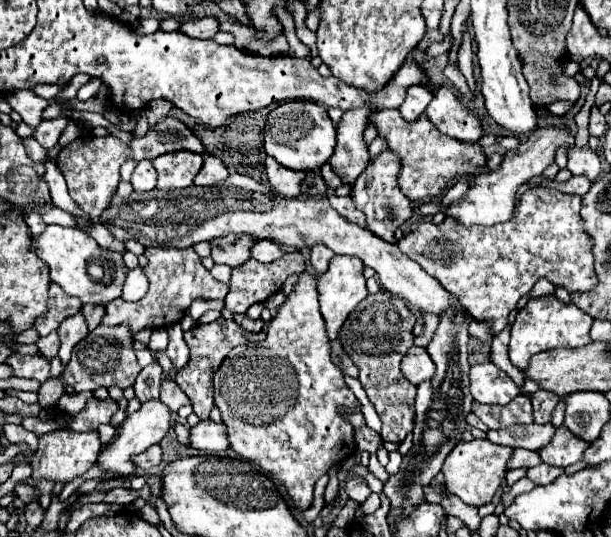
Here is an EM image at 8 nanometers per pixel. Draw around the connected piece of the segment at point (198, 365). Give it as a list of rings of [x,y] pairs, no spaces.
[[[223,317],[215,320],[215,323],[209,325],[195,325],[193,329],[185,331],[185,341],[191,349],[191,361],[177,369],[175,373],[175,381],[177,385],[185,391],[185,395],[191,399],[193,411],[199,419],[209,419],[209,411],[213,409],[213,373],[219,369],[219,365],[223,363],[223,359],[229,355],[229,351],[241,343],[251,343],[251,341],[263,341],[265,333],[251,333],[241,329],[232,319],[223,319]]]

